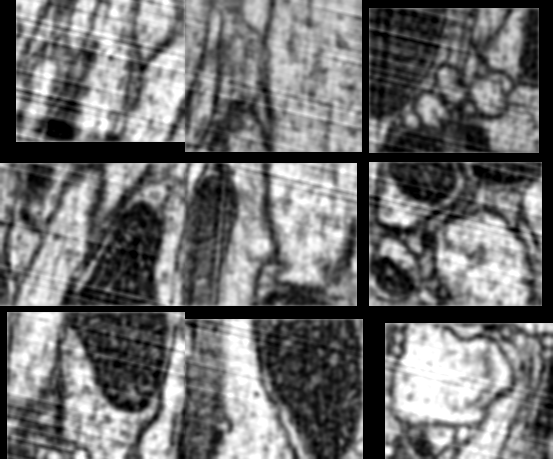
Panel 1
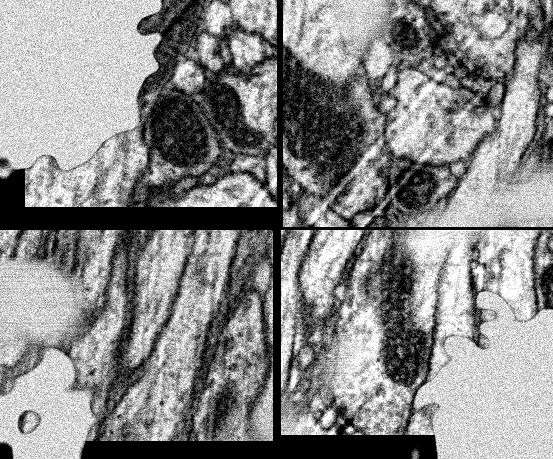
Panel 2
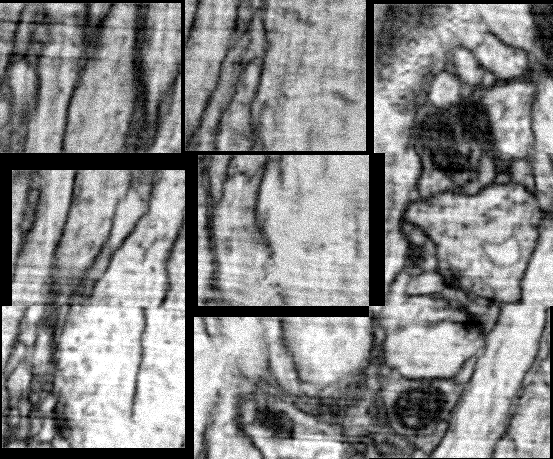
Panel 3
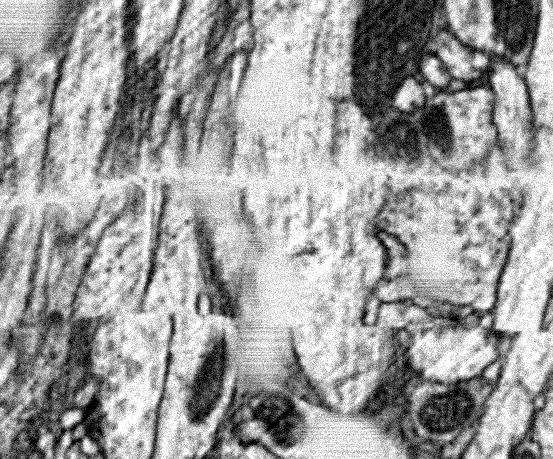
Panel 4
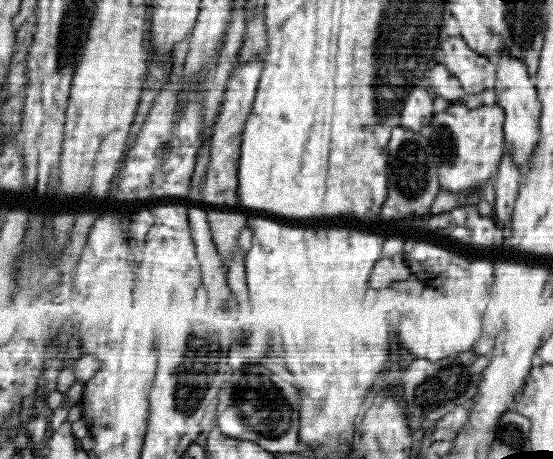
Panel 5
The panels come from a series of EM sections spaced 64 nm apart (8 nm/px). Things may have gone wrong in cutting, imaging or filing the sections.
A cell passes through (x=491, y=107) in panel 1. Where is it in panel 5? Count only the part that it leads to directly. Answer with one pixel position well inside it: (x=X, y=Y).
(x=476, y=75)

